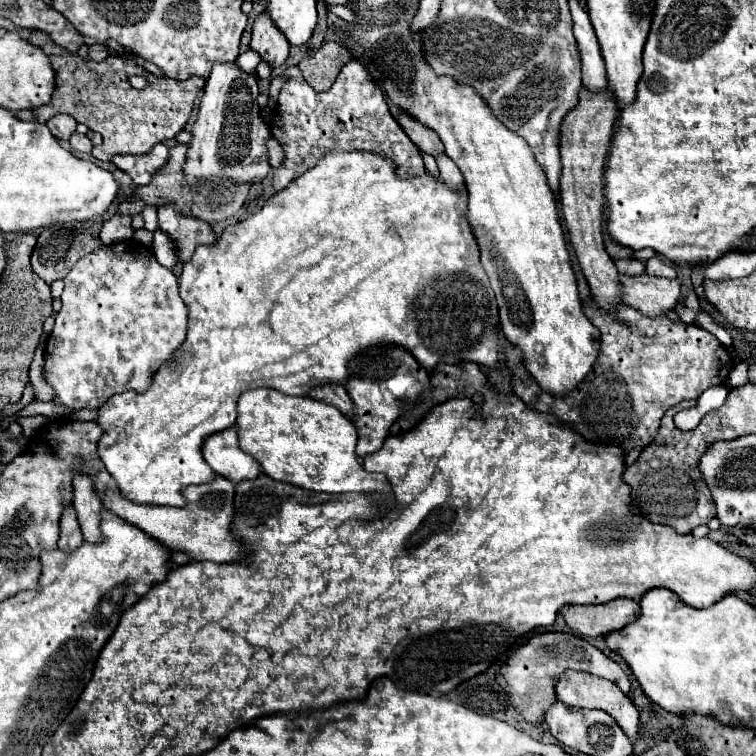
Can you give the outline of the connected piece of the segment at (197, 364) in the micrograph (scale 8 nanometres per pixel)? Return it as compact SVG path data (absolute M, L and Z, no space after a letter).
M329 151L315 167L307 169L299 179L293 179L283 191L273 193L263 207L249 215L245 221L227 227L219 239L211 245L199 245L189 261L183 263L179 275L179 293L189 307L187 337L173 357L153 373L151 385L145 393L127 391L123 395L113 395L95 417L95 423L103 429L103 435L97 443L99 459L109 467L109 475L117 481L119 491L125 499L137 505L169 505L169 507L187 507L183 497L183 487L211 483L217 473L201 455L205 439L213 433L225 431L235 425L237 419L237 399L241 393L257 387L277 389L285 395L309 395L311 389L321 385L345 385L349 379L349 361L353 361L363 351L377 345L399 345L409 351L419 365L427 371L433 371L439 363L461 365L477 363L483 367L499 367L499 341L501 341L501 321L495 293L489 285L487 273L481 267L479 245L475 233L467 221L467 189L451 189L441 179L425 173L419 177L401 177L395 163L385 159L379 153L369 151Z

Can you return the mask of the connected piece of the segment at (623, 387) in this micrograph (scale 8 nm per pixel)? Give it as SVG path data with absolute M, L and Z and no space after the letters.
M593 299L591 303L583 303L583 309L601 331L601 351L591 373L569 395L555 399L545 393L525 371L517 347L507 343L505 353L515 379L515 395L529 409L555 415L589 443L617 445L625 455L633 449L643 451L655 441L667 409L685 399L699 399L709 387L723 385L735 367L731 353L697 325L675 323L667 317L651 319L627 305L619 307L621 321L615 321L611 315L599 311Z

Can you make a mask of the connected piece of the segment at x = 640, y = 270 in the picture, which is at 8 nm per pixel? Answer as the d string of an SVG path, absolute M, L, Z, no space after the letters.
M619 259L619 263L615 263L615 265L617 265L619 273L627 275L627 277L637 277L637 275L645 273L645 263L637 261L637 259Z

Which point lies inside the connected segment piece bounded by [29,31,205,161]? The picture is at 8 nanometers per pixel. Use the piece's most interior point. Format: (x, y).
(131, 121)

